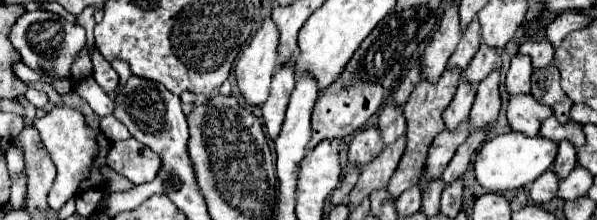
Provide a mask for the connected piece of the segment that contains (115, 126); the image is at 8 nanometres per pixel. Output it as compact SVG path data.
M114 115L100 117L100 129L102 129L102 133L104 133L112 143L132 137L132 135L128 133L128 129L124 129L124 125L122 125L120 121L116 121L116 117L114 117Z

